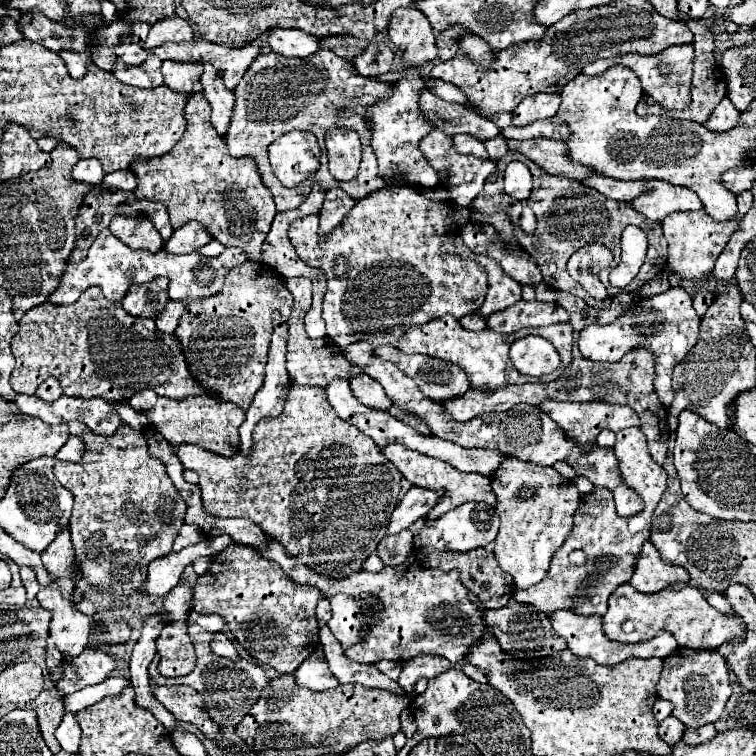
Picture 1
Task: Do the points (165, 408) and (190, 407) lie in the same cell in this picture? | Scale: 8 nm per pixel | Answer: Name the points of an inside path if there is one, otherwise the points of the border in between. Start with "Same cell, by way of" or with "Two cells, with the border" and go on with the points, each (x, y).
Same cell, by way of (184, 418)

